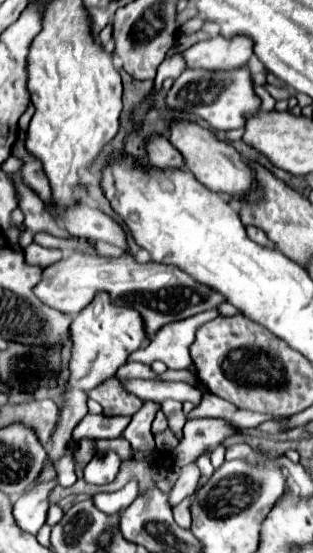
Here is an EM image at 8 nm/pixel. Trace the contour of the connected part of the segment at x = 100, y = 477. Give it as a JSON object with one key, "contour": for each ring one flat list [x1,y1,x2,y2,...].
{"contour":[[115,451,97,453,85,467,85,481,93,485,105,485,111,483,121,467,121,457]]}

